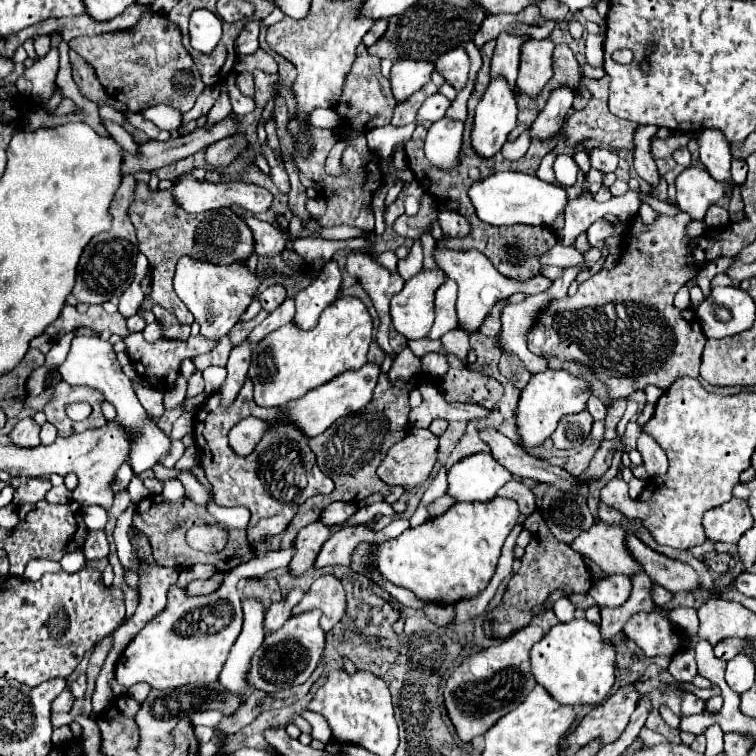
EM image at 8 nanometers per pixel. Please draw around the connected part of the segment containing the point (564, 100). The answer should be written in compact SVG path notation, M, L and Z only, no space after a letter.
M558 88L550 94L546 106L538 112L536 120L530 126L530 138L538 138L538 140L548 140L554 138L556 134L562 132L564 120L568 110L572 108L574 102L574 94L568 88Z

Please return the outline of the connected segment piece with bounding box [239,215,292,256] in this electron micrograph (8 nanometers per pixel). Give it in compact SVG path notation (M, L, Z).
M239 215L254 232L256 240L256 254L262 256L274 256L280 254L286 246L288 240L292 240L290 232L280 232L276 226L268 224L262 220L256 220L254 217Z

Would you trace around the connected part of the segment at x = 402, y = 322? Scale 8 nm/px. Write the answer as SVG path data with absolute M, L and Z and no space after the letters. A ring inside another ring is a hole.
M420 270L390 302L392 326L408 340L424 338L434 324L434 294L446 282L442 270Z

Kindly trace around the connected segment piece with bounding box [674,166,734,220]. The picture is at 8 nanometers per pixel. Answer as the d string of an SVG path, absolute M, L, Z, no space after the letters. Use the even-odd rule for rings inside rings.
M686 168L676 176L676 206L682 212L688 212L694 220L704 220L706 208L716 204L734 184L716 182L704 168Z

